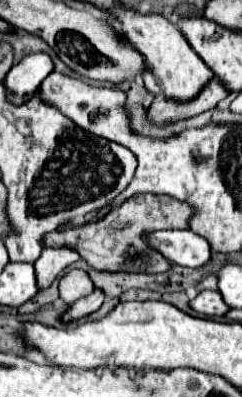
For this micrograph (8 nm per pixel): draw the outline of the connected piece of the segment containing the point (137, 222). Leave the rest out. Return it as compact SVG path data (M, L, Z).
M134 194L120 206L96 216L92 222L70 230L54 230L42 236L42 246L68 246L76 250L94 270L102 272L130 272L130 274L162 274L174 264L168 262L156 248L146 242L146 234L162 228L188 228L192 218L192 206L172 196L158 194Z

